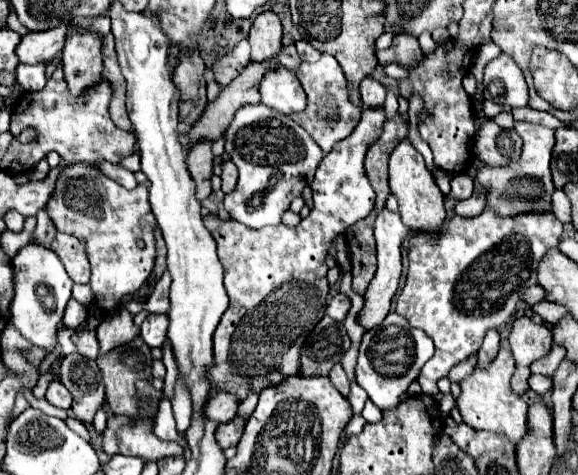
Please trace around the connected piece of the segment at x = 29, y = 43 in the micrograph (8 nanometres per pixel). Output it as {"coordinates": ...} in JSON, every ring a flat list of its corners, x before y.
{"coordinates":[[60,24,60,26,56,26,52,30,44,30,44,32,28,32,16,48,20,62,22,64,52,62,54,58,60,56,68,30,70,30,70,26]]}

